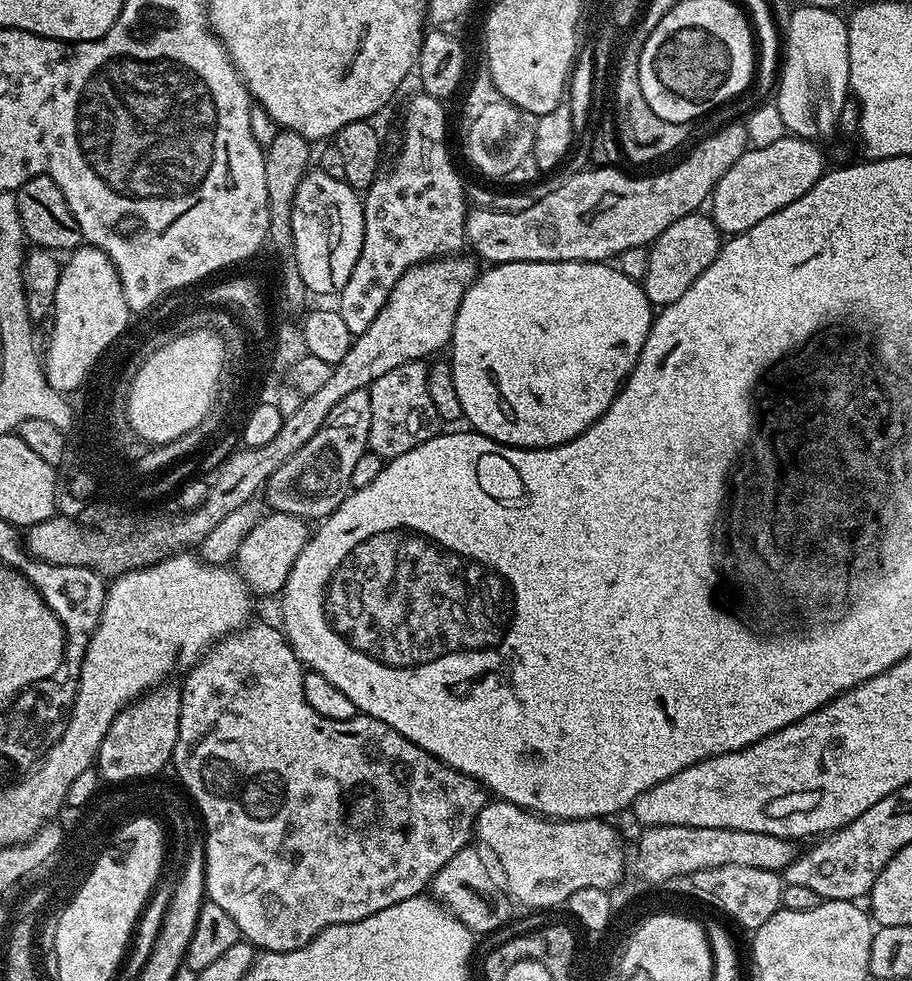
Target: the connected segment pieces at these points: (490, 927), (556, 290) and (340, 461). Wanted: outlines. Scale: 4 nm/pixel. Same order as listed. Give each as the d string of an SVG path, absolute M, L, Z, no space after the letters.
M475 847L458 850L458 854L454 854L454 858L450 858L442 870L438 870L430 885L430 895L436 903L444 905L453 916L462 921L473 934L487 934L508 923L510 900L505 889L496 885L496 880L484 861L485 853Z
M563 260L562 262L510 262L509 264L494 264L484 269L477 275L476 281L468 287L466 294L462 298L462 306L458 306L458 314L454 322L454 330L452 331L452 339L450 341L450 363L452 365L452 373L454 374L454 390L458 390L458 402L462 402L462 410L464 411L463 419L469 420L471 427L477 432L481 432L484 436L488 436L494 442L505 444L511 448L553 448L559 444L570 442L575 436L580 436L585 432L595 420L599 420L601 414L612 405L612 401L616 398L616 393L620 391L625 380L632 375L632 370L639 360L646 338L652 329L652 321L654 319L654 305L648 301L648 296L644 292L643 287L639 283L636 284L624 272L619 272L613 265L608 262L597 262L594 260Z
M368 388L346 394L346 398L338 402L338 406L334 406L332 413L324 419L322 430L318 430L318 434L314 434L314 438L310 438L310 442L298 450L298 454L274 470L268 479L266 493L275 511L301 516L309 522L320 522L350 495L354 466L358 458L369 451L368 435L372 421L370 398Z

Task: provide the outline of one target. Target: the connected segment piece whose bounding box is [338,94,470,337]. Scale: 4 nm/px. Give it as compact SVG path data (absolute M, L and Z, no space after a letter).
M417 95L404 108L400 149L392 169L381 171L362 196L362 250L350 274L350 282L338 293L338 311L353 337L363 334L370 322L378 318L406 270L427 260L455 256L466 244L464 220L470 208L466 203L466 184L460 181L448 149L446 104L436 97Z

